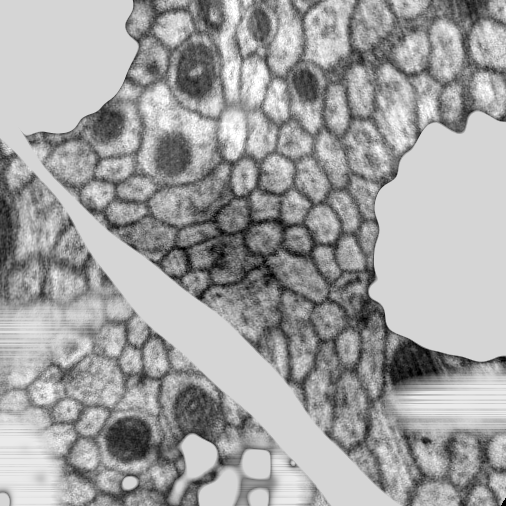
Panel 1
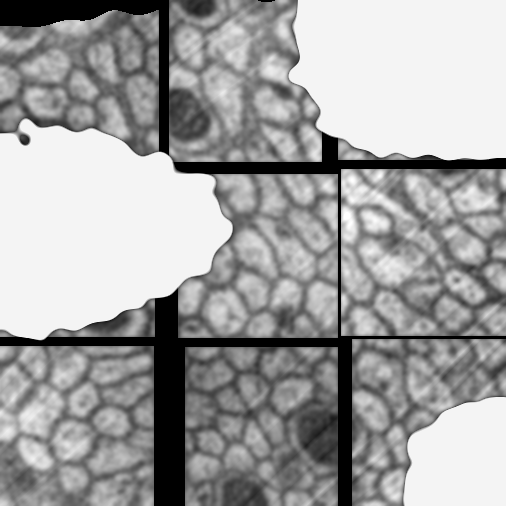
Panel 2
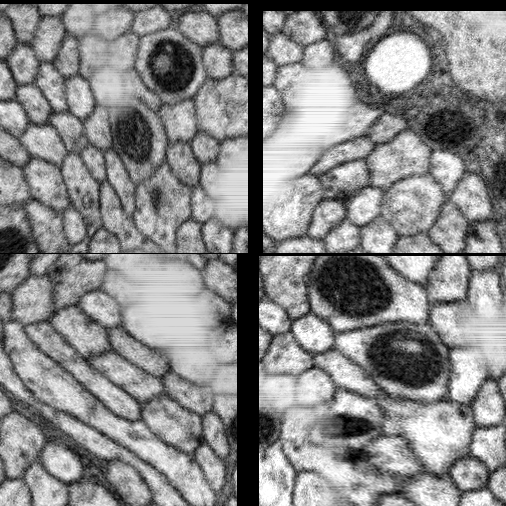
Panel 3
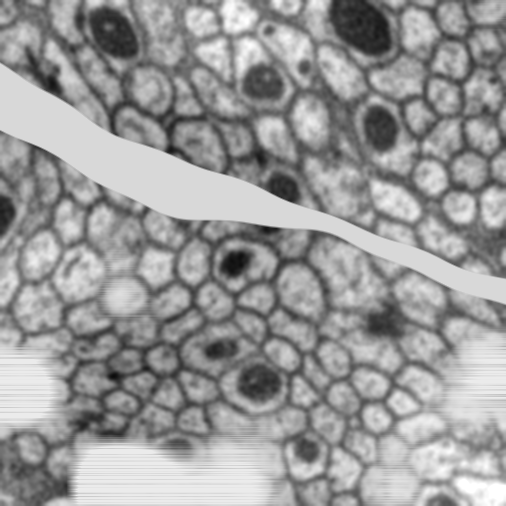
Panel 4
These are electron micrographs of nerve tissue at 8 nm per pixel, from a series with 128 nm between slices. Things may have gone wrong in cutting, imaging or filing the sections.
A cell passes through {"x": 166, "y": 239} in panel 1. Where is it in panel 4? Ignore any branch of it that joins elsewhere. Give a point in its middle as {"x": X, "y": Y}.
{"x": 94, "y": 380}

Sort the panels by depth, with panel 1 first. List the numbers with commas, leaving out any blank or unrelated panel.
1, 3, 2, 4

